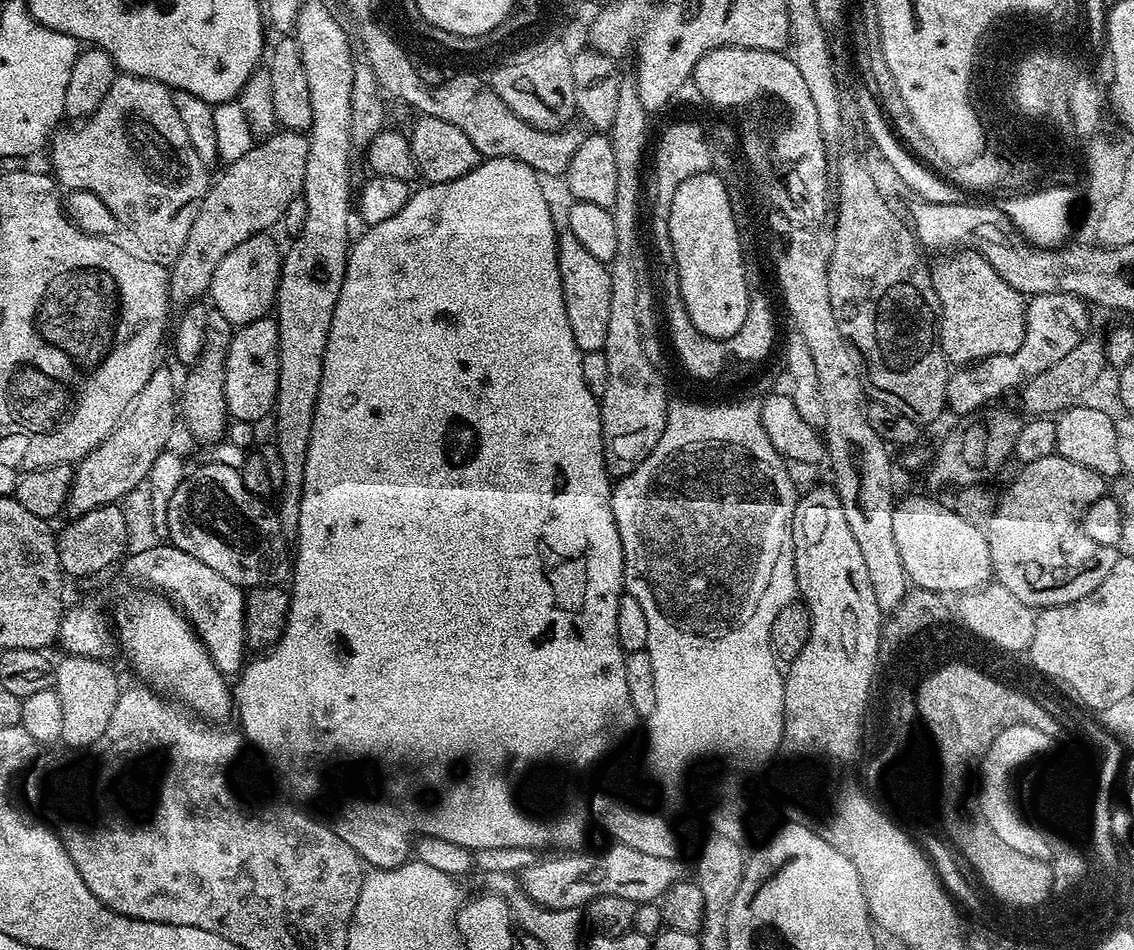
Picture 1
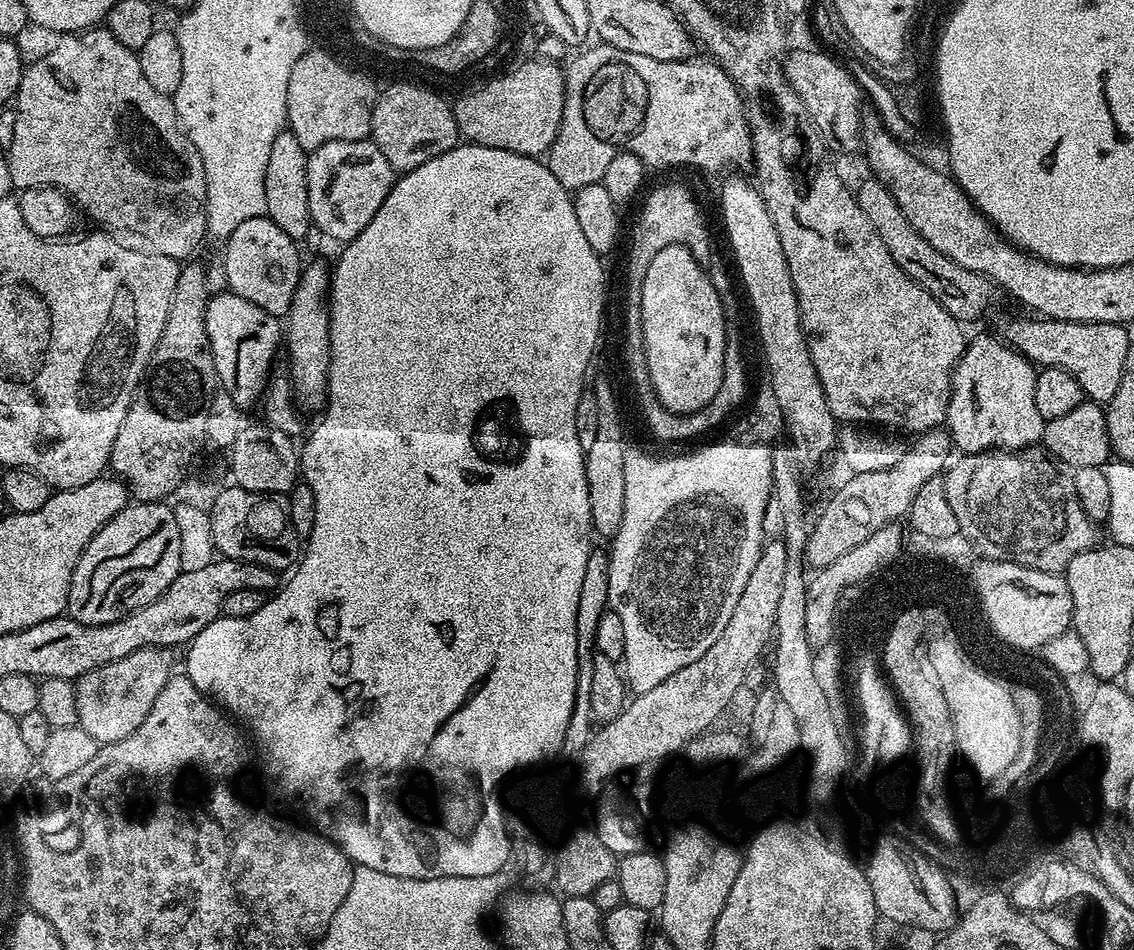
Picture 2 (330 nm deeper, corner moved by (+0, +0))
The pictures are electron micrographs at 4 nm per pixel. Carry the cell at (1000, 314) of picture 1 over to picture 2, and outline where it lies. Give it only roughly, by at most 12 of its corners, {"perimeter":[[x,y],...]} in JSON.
{"perimeter":[[971,337],[952,372],[946,431],[964,454],[1044,434],[1037,365]]}

